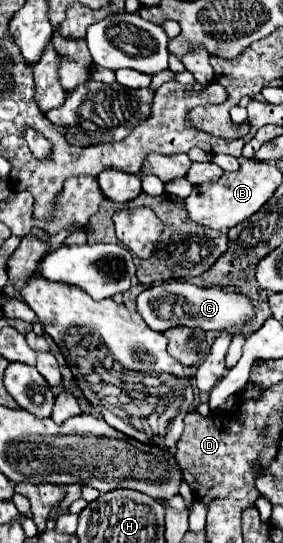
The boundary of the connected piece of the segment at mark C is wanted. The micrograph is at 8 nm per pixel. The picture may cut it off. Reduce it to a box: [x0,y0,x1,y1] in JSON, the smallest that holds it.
[137,282,255,334]

